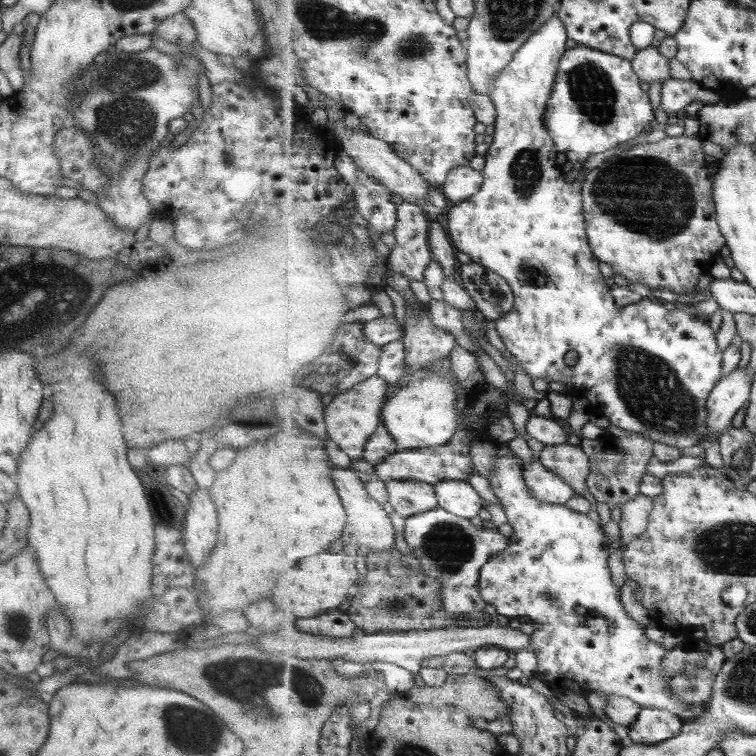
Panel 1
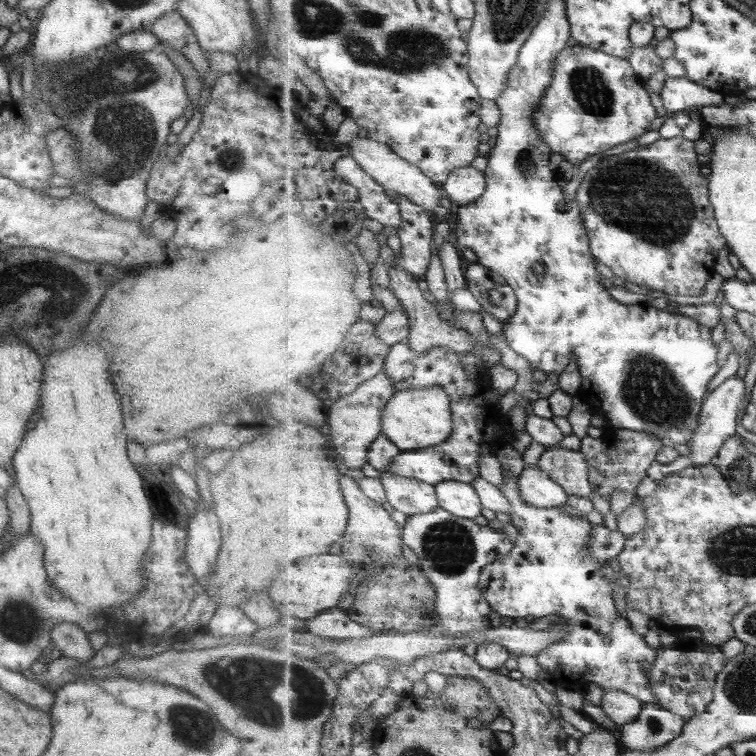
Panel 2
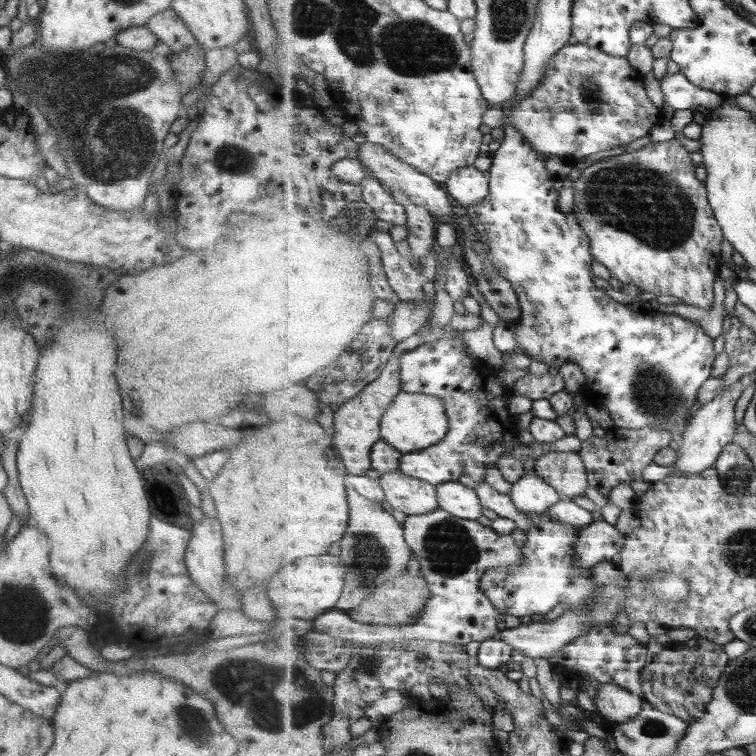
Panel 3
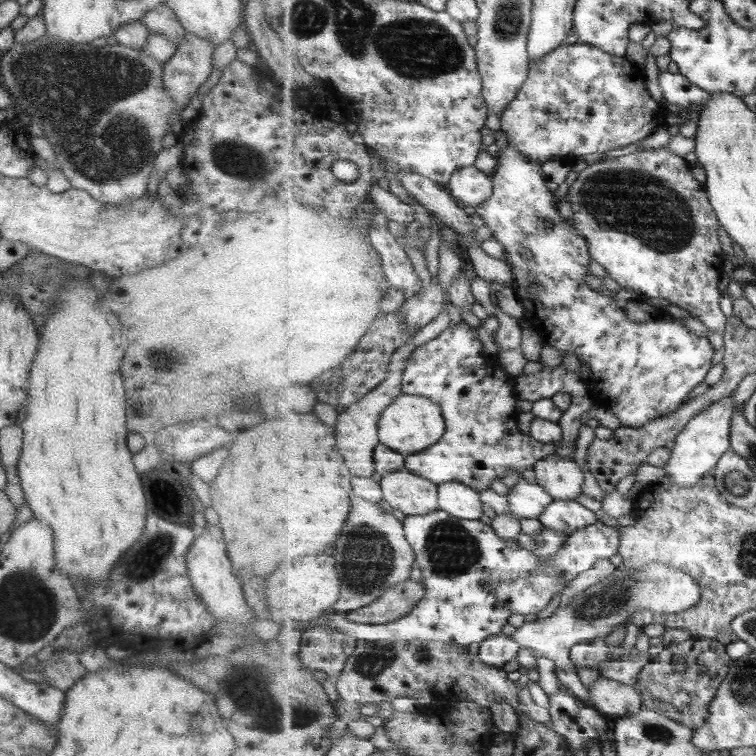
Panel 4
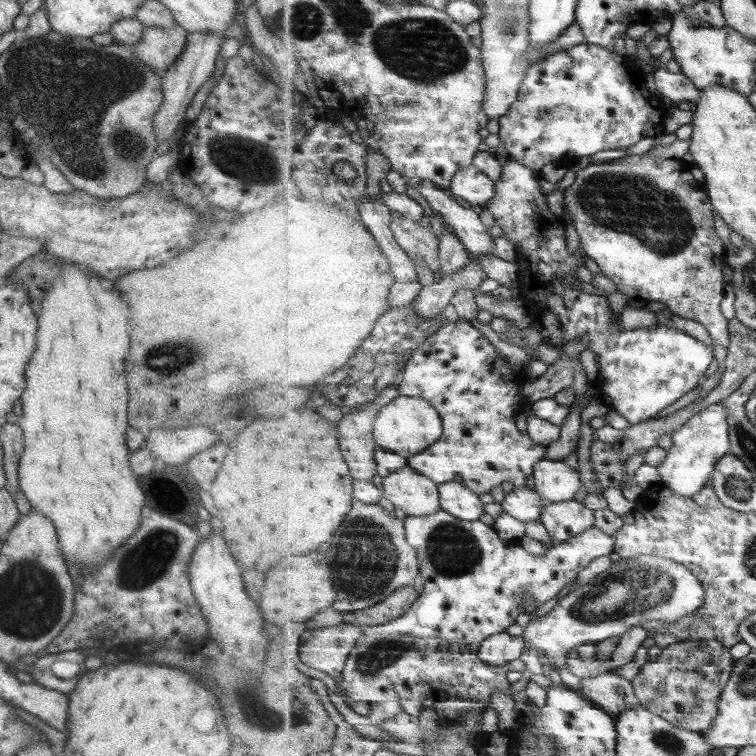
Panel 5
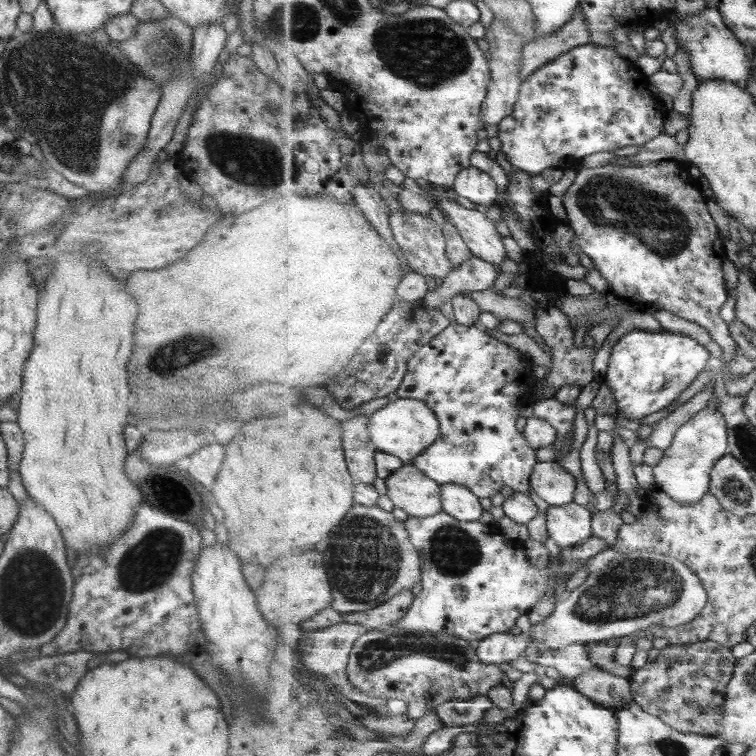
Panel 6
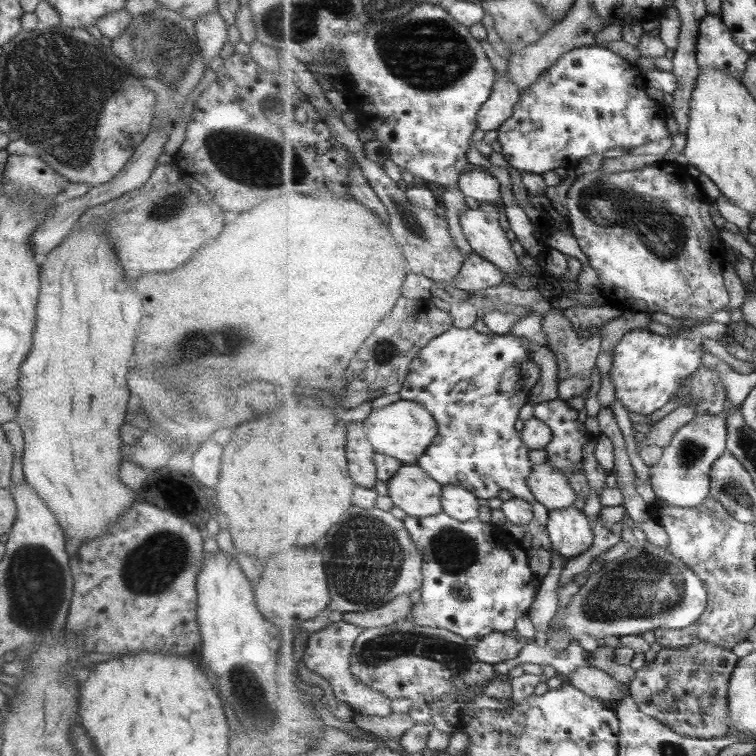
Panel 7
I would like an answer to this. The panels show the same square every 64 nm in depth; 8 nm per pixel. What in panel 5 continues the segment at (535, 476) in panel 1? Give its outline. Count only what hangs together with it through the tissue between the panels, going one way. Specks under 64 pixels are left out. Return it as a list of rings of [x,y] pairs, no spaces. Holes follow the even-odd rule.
[[[515,486],[504,498],[502,505],[507,514],[523,523],[541,519],[542,510],[547,500],[534,487]]]

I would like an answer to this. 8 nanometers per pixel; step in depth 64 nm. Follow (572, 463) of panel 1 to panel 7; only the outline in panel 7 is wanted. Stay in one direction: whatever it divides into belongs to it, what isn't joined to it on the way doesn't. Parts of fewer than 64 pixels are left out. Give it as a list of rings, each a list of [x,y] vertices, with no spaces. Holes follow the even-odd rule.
[[[549,463],[535,465],[529,477],[529,486],[539,503],[544,504],[550,510],[567,510],[575,504],[578,494],[571,484],[569,477]]]

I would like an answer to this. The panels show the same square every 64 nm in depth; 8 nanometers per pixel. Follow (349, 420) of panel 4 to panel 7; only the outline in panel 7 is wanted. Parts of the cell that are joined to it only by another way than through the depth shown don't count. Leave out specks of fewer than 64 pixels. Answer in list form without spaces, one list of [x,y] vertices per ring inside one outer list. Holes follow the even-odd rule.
[[[363,422],[351,424],[347,428],[347,456],[351,478],[358,486],[375,488],[378,466],[375,462],[375,447],[368,437]]]

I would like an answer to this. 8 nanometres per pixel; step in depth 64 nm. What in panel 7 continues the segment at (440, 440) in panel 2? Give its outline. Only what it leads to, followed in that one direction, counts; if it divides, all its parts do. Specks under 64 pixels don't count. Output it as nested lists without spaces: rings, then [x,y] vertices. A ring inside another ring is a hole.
[[[401,398],[373,410],[363,422],[376,452],[399,459],[404,465],[417,465],[419,457],[434,444],[439,434],[439,425],[434,414],[423,403]]]

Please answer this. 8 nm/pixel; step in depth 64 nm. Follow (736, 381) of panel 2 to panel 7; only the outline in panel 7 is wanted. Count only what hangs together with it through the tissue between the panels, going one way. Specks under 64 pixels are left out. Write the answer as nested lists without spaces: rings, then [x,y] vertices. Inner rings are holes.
[[[725,414],[696,415],[689,424],[681,427],[673,437],[672,443],[664,448],[664,455],[650,470],[650,482],[657,499],[667,501],[673,506],[693,508],[701,506],[711,496],[711,471],[715,461],[727,452],[728,431]]]

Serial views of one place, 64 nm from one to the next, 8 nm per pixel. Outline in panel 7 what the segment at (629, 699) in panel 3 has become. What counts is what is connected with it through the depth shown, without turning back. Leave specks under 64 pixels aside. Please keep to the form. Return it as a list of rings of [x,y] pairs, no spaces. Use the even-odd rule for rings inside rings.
[[[590,665],[574,670],[566,679],[566,683],[578,687],[593,698],[602,699],[613,707],[630,695],[630,689],[613,678],[613,675]]]

